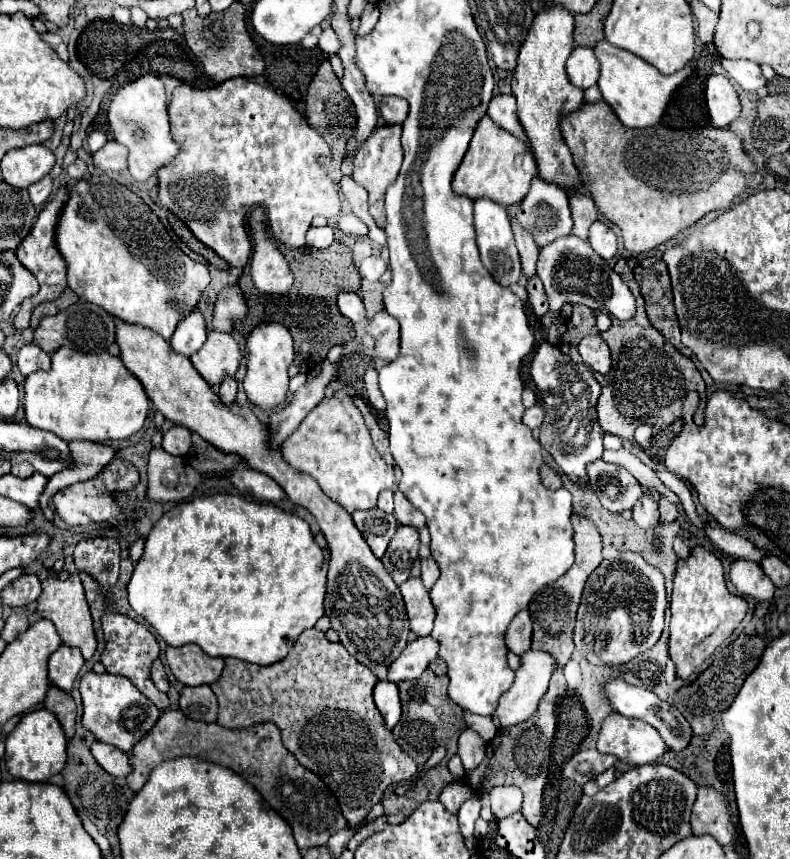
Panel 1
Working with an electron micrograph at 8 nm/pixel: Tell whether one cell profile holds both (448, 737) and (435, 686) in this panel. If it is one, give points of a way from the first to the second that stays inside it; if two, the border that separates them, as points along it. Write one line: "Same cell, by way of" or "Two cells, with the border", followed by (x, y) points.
Same cell, by way of (447, 718)

